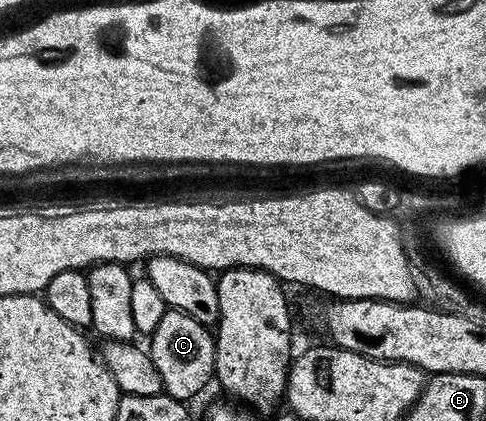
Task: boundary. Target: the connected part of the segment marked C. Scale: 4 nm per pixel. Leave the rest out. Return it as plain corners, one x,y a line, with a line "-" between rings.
166,309
163,320
159,320
159,328
148,335
147,349
155,368
159,372
159,380
164,393
188,403
208,382
212,383
217,368
217,344
210,327
199,320
187,316
178,310

